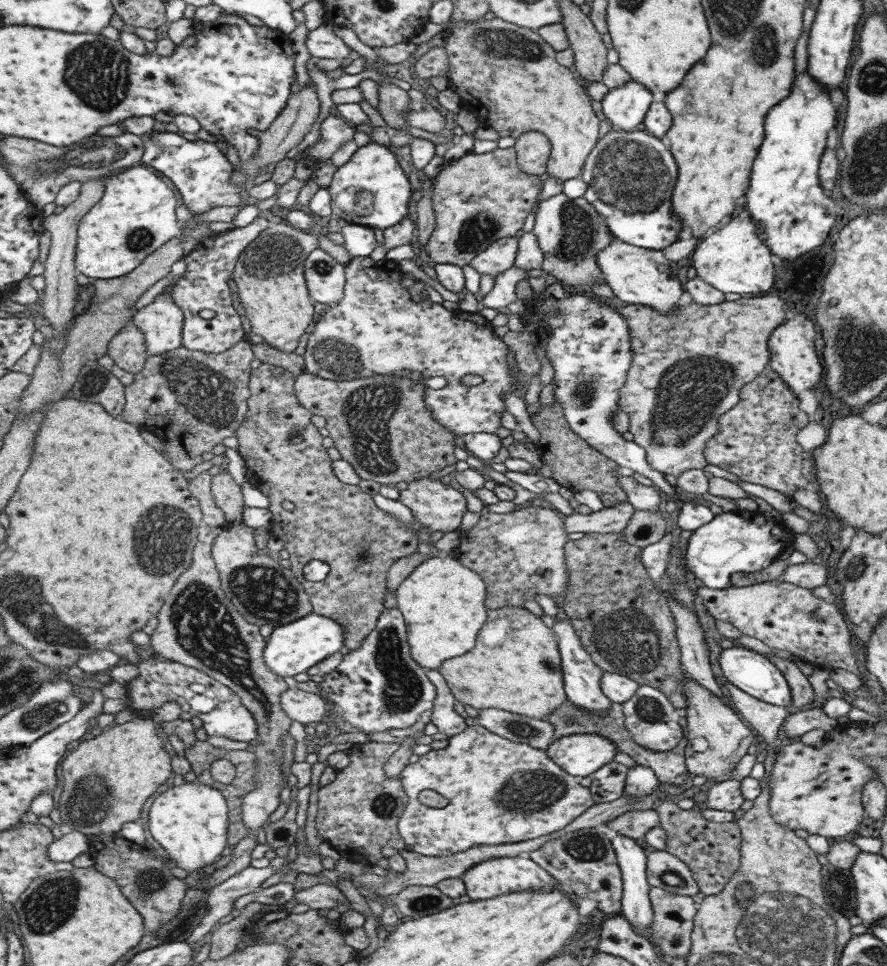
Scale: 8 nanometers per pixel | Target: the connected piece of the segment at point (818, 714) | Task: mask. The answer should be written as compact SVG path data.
M816 703L800 710L792 710L784 719L785 738L789 738L791 742L793 738L799 738L809 730L821 728L827 733L837 725L836 720L827 717Z

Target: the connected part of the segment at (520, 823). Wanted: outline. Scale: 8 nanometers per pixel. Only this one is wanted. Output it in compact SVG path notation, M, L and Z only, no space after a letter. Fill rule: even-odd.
M476 722L474 725L465 725L464 729L457 734L449 737L447 746L441 748L441 750L429 750L425 752L423 756L419 757L419 760L415 764L407 764L403 770L401 770L400 775L397 777L401 780L401 787L405 791L405 794L409 796L409 804L405 806L399 821L397 822L397 832L404 842L404 851L411 851L421 856L451 856L457 852L463 852L469 848L473 848L477 845L493 845L493 844L509 844L515 842L523 842L526 840L531 840L539 838L540 836L545 836L546 834L551 834L557 832L565 826L569 825L573 819L580 816L589 808L589 806L594 806L594 801L590 798L590 792L588 788L583 788L579 785L577 778L566 774L557 767L554 762L546 756L546 752L543 750L535 750L531 746L526 744L509 742L505 738L500 738L497 734L489 732L486 728ZM420 790L435 790L441 794L441 796L447 798L449 801L447 806L444 808L427 808L427 806L421 806L417 802L417 792Z

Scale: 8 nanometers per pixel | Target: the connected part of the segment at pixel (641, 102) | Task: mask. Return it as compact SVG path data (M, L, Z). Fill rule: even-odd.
M629 79L609 89L600 100L601 112L615 129L635 131L641 124L653 96L642 84Z

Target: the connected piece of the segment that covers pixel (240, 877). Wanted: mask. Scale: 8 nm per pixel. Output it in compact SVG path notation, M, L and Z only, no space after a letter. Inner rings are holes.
M247 865L238 870L237 874L227 877L227 880L223 880L221 884L212 886L206 896L207 904L205 907L208 908L208 911L191 931L191 934L184 939L184 942L190 945L201 939L219 918L229 914L236 898L253 892L254 889L257 890L267 878L273 876L271 870L269 866L254 868Z

